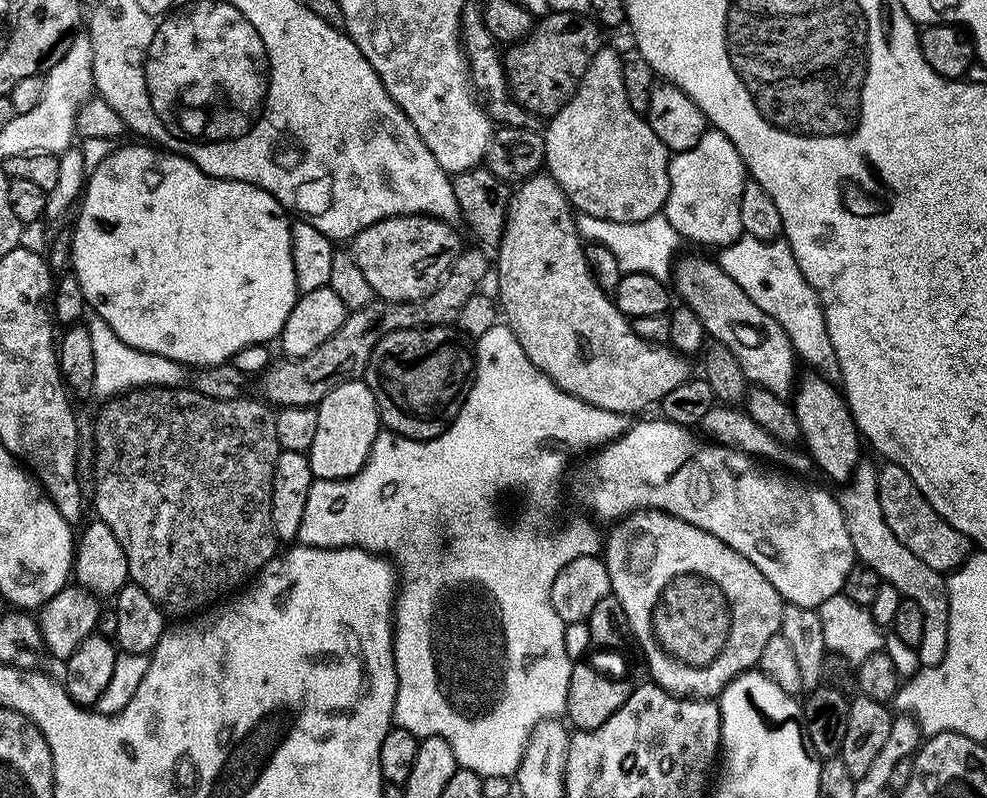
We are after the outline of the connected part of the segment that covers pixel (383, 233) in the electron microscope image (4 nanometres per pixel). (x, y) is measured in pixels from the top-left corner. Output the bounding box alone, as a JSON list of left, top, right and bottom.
[350,216,462,300]

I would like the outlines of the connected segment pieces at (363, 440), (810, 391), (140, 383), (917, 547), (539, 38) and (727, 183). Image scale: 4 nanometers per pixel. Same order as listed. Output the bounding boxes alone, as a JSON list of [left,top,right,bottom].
[[307,386,382,480],[790,374,862,486],[87,315,185,398],[878,463,970,574],[503,11,602,118],[662,130,746,250]]

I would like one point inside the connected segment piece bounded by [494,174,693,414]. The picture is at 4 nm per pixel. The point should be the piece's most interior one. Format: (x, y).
(572, 330)

